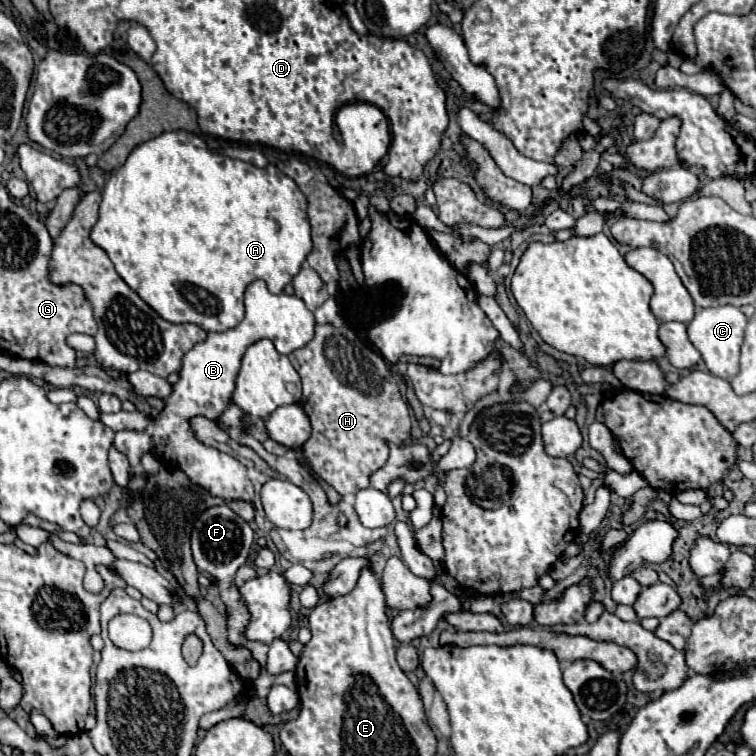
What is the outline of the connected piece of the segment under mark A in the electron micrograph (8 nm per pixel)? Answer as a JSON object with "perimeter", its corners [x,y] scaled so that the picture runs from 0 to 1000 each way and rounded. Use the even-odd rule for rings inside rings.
{"perimeter":[[[224,173],[213,176],[205,184],[197,184],[194,189],[187,189],[173,200],[165,218],[160,218],[155,226],[147,229],[144,239],[136,250],[136,266],[131,274],[131,290],[120,303],[120,319],[131,324],[144,343],[152,351],[152,358],[160,364],[160,369],[197,403],[202,406],[218,425],[224,427],[258,427],[269,433],[276,440],[292,440],[300,435],[308,435],[321,422],[321,390],[329,374],[337,369],[348,369],[353,374],[353,382],[358,388],[372,388],[380,374],[388,372],[388,366],[396,361],[398,348],[403,345],[406,335],[411,332],[411,298],[406,290],[406,263],[396,253],[393,242],[364,224],[343,224],[337,218],[329,218],[324,213],[303,210],[295,205],[284,205],[274,197],[271,187],[250,173]]]}

